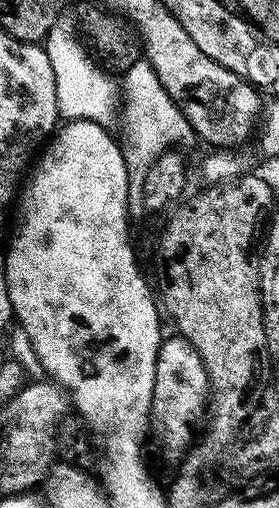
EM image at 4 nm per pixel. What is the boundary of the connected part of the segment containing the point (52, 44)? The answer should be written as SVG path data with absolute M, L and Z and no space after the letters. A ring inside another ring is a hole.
M54 24L43 45L51 60L51 72L55 72L55 96L57 113L62 119L82 118L102 124L114 121L119 110L119 86L108 73L91 57L86 43L79 34L65 34L69 26Z

